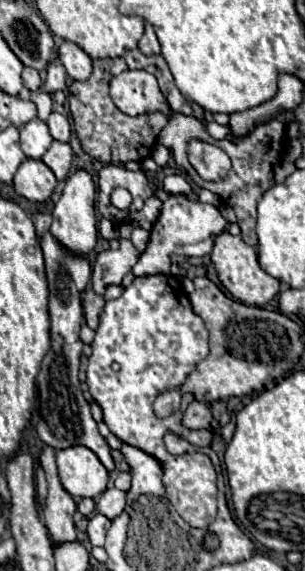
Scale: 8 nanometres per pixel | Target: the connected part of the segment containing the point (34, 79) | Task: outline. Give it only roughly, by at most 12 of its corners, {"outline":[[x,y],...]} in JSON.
{"outline":[[23,69],[23,83],[29,91],[41,87],[41,75],[35,69]]}

